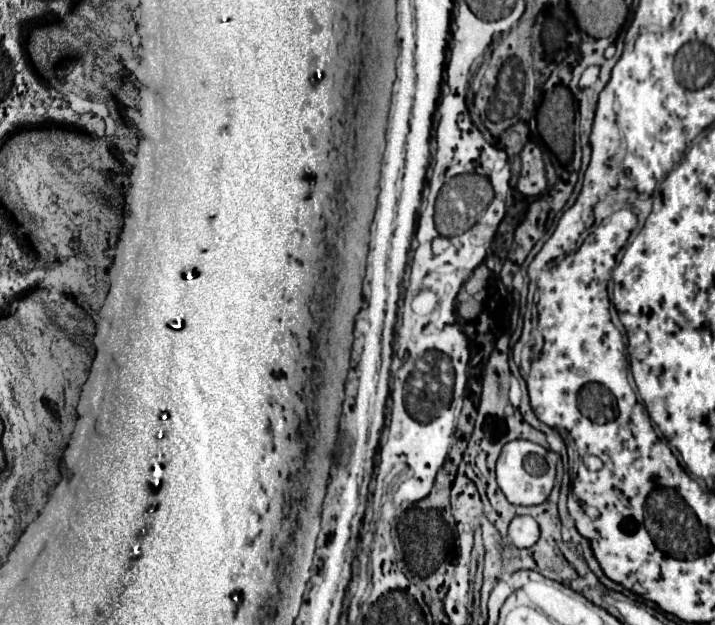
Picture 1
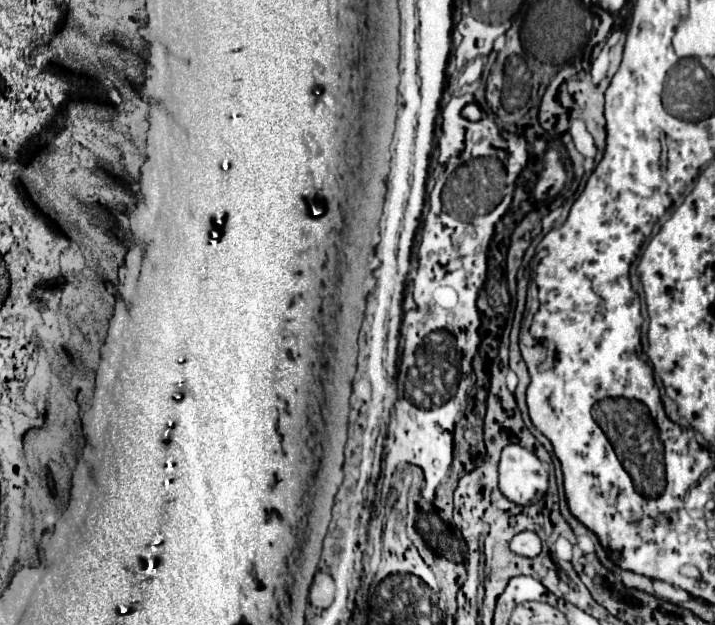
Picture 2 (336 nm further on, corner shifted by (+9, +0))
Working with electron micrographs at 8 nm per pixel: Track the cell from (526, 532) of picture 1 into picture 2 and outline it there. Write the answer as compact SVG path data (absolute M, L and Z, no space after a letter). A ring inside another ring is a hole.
M521 531L511 541L511 551L523 557L537 557L541 553L541 539L533 531Z

